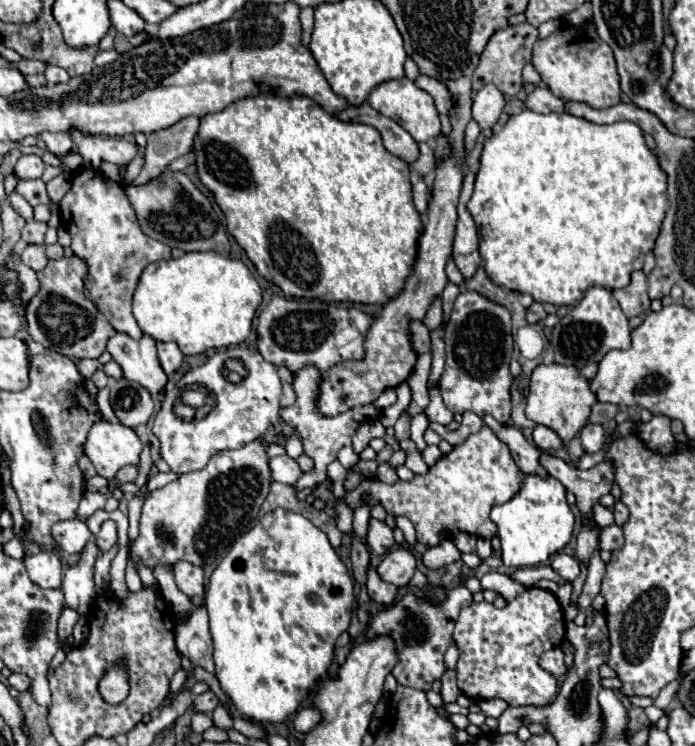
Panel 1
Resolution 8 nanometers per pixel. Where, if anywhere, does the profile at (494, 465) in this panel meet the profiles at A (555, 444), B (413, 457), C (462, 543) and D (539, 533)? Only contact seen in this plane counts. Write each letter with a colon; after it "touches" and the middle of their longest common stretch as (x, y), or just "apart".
A: apart
B: touches (422, 474)
C: touches (465, 532)
D: touches (504, 502)

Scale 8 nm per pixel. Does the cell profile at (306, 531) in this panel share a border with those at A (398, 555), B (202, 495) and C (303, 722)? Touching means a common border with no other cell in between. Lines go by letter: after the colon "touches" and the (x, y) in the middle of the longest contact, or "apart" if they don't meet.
A: apart
B: touches (237, 537)
C: touches (297, 709)

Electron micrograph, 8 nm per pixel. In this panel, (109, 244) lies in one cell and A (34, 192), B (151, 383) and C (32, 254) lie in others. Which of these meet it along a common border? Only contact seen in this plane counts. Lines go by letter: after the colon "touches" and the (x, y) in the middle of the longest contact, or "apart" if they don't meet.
A: touches (59, 213)
B: touches (129, 335)
C: apart

